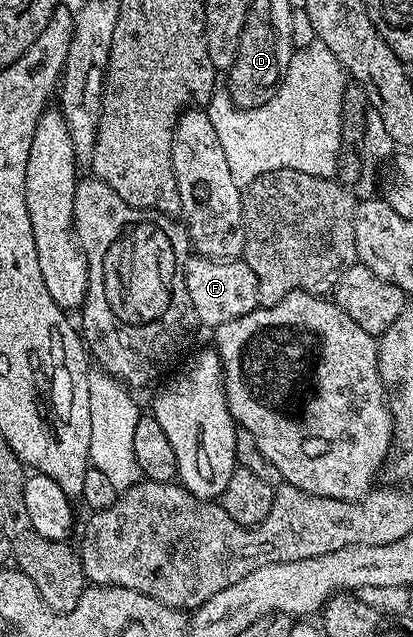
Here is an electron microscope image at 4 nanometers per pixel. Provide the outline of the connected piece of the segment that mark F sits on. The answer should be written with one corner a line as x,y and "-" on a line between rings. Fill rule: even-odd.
190,255
185,262
185,281
198,325
205,327
206,324
209,330
216,330
223,322
231,322
231,318
243,318
243,314
251,314
261,304
259,280
244,258
213,260
209,256

